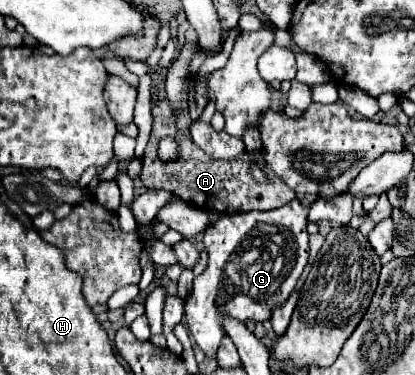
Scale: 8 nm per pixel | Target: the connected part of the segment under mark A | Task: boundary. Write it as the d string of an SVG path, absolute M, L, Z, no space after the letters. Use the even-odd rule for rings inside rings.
M156 84L154 86L156 94L158 94L158 102L152 108L152 116L154 116L154 124L152 124L152 134L150 134L150 142L144 150L142 156L142 174L140 180L146 188L162 188L162 190L170 190L174 194L178 194L178 198L182 198L184 202L190 202L202 210L216 210L218 214L236 214L236 212L246 212L246 210L274 210L278 206L288 204L290 200L294 200L294 192L288 190L262 162L262 158L258 158L258 164L266 170L266 174L270 176L272 184L268 186L260 186L256 184L256 180L248 174L248 162L250 156L244 154L236 160L214 160L208 154L204 154L192 140L188 134L180 134L176 130L174 124L174 112L168 106L168 102L164 100L164 84ZM172 136L176 138L178 144L178 160L172 162L162 162L158 158L158 144L162 138Z

